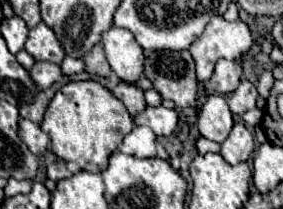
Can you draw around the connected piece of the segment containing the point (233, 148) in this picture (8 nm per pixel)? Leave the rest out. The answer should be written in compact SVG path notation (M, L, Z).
M236 123L230 135L226 137L226 141L222 143L220 155L226 159L226 163L236 165L236 163L248 161L248 157L254 153L254 147L256 143L254 143L252 133L242 123Z

